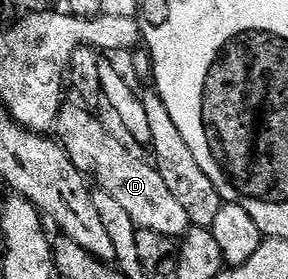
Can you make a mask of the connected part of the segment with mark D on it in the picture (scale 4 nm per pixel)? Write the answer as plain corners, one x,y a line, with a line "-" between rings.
65,104
60,110
54,130
55,140
68,152
74,167
78,167
85,175
93,173
96,176
95,188
106,191
106,195
111,195
130,214
130,219
134,219
137,229
154,231
158,235
166,235
173,239
183,238
190,228
186,210
182,208
182,203
178,203
178,199
174,199
174,194
170,187
166,187
166,182
162,180
162,175
156,170
155,164
151,160
143,161
138,154
131,153
90,110
83,109
88,107
80,105

